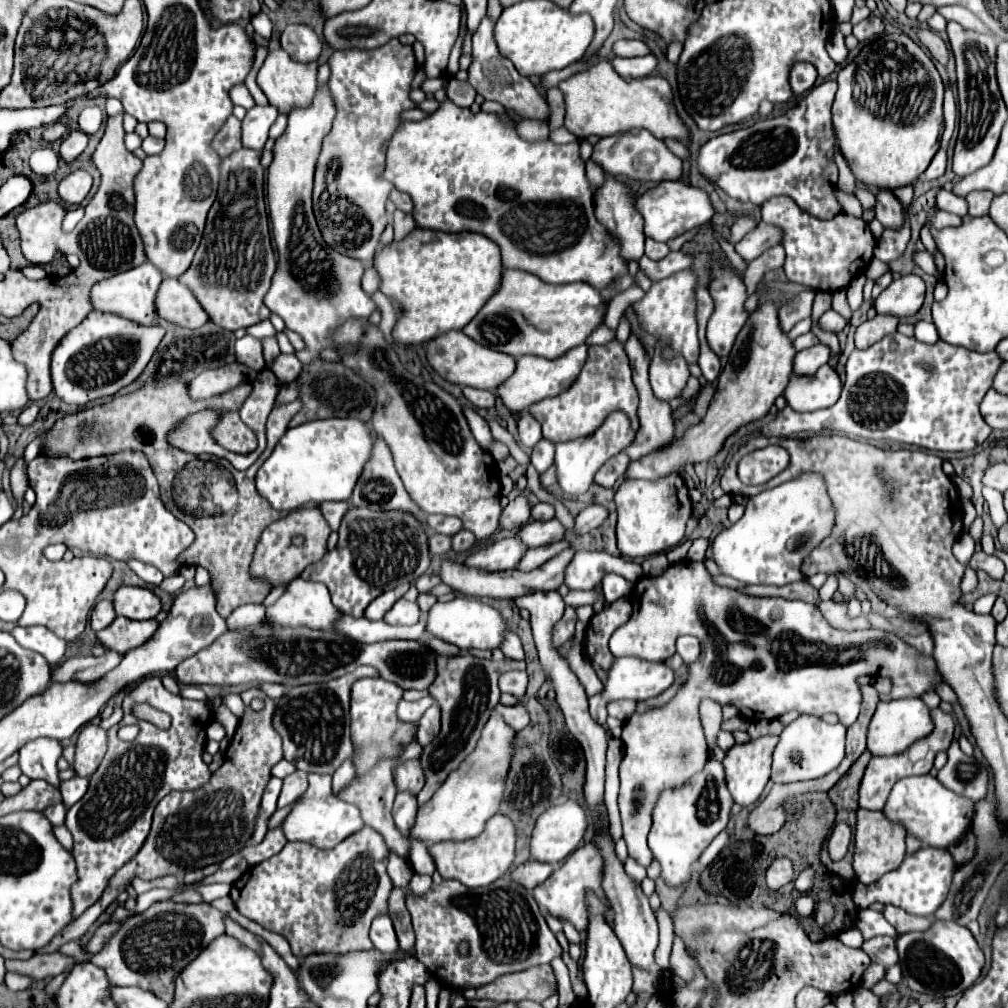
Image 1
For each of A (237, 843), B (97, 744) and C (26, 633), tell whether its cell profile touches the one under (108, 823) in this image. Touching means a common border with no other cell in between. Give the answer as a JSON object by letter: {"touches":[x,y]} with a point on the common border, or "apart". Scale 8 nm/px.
{"A":{"touches":[143,841]},"B":{"touches":[103,755]},"C":"apart"}

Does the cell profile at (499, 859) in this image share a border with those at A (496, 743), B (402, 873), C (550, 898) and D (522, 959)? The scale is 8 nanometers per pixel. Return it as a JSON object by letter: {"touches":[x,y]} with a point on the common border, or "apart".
{"A":{"touches":[468,838]},"B":"apart","C":"apart","D":{"touches":[475,887]}}

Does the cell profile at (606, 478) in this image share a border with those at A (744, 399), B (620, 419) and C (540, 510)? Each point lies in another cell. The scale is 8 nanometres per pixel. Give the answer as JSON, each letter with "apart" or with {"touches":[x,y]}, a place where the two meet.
{"A":{"touches":[625,469]},"B":{"touches":[605,463]},"C":"apart"}

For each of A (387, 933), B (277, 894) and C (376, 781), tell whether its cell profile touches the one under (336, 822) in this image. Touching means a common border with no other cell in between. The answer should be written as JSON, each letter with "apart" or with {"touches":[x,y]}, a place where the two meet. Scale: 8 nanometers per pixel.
{"A":"apart","B":{"touches":[328,848]},"C":{"touches":[353,804]}}

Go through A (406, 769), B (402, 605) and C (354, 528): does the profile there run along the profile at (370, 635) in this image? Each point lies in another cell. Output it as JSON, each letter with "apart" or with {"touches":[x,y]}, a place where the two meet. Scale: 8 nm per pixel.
{"A":"apart","B":{"touches":[401,625]},"C":{"touches":[351,616]}}

